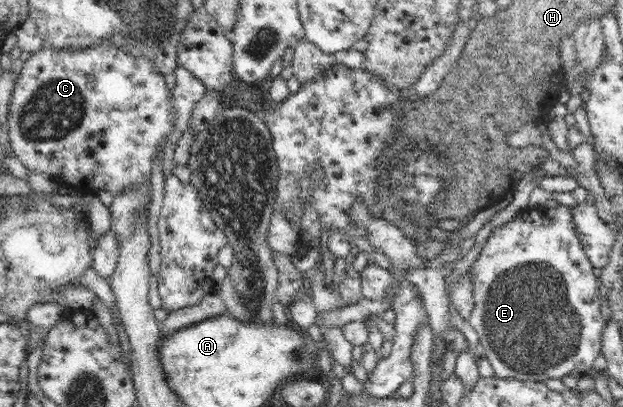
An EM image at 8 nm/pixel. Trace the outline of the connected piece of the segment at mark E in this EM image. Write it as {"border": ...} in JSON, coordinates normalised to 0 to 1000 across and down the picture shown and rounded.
{"border":[[[896,504],[892,514],[839,514],[823,543],[796,558],[770,629],[758,646],[761,769],[754,823],[775,850],[780,875],[803,931],[819,926],[839,939],[900,931],[923,912],[952,919],[953,882],[965,870],[966,808],[971,789],[960,732],[961,683],[944,639],[921,553],[918,511]]]}

